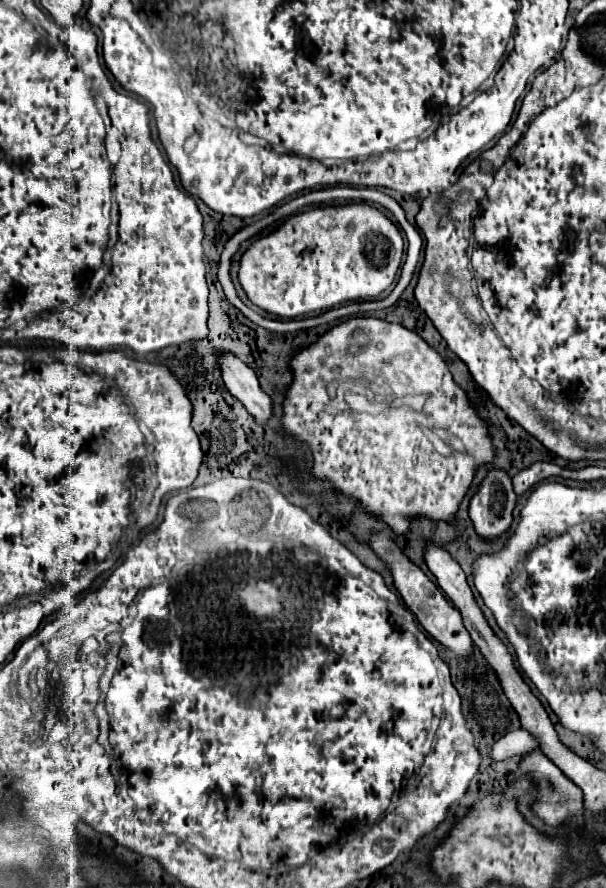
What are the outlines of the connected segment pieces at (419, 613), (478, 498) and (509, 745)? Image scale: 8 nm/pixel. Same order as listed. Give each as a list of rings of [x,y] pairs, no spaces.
[[[373,534],[373,536],[371,536],[371,548],[389,564],[389,568],[391,568],[391,572],[393,572],[395,586],[397,586],[399,594],[403,596],[405,606],[417,616],[417,620],[419,620],[419,624],[425,628],[425,632],[429,632],[429,636],[433,636],[435,640],[439,640],[443,646],[447,646],[447,648],[453,650],[455,654],[459,654],[459,656],[469,656],[469,652],[473,650],[473,640],[471,640],[469,632],[465,630],[465,626],[463,626],[463,622],[461,622],[461,614],[457,612],[457,608],[449,606],[445,594],[443,594],[415,564],[411,564],[391,540]]]
[[[489,472],[469,504],[475,532],[485,540],[495,540],[505,534],[511,528],[515,504],[517,496],[507,472]]]
[[[513,730],[513,732],[507,732],[491,750],[491,756],[495,760],[507,760],[511,756],[517,756],[517,754],[527,754],[527,752],[533,752],[539,748],[539,742],[533,734],[529,734],[527,730]]]

